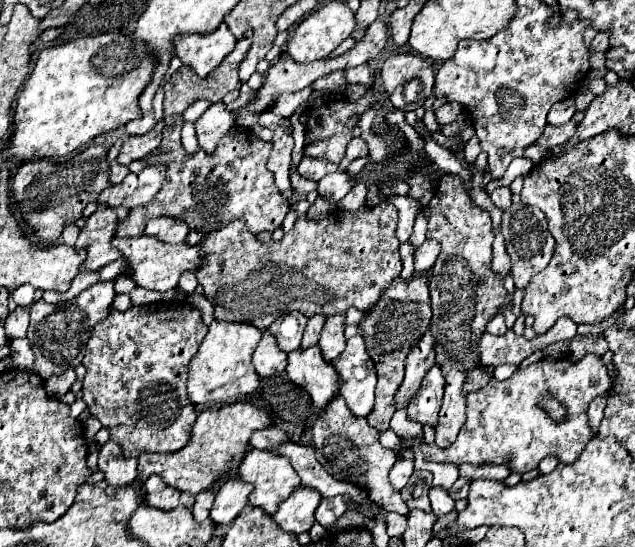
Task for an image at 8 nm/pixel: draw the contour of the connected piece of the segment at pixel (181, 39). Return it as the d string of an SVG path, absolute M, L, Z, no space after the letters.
M221 22L217 30L203 34L181 34L175 38L175 54L183 64L189 64L199 76L207 76L215 66L223 62L235 48L235 36L227 24Z

